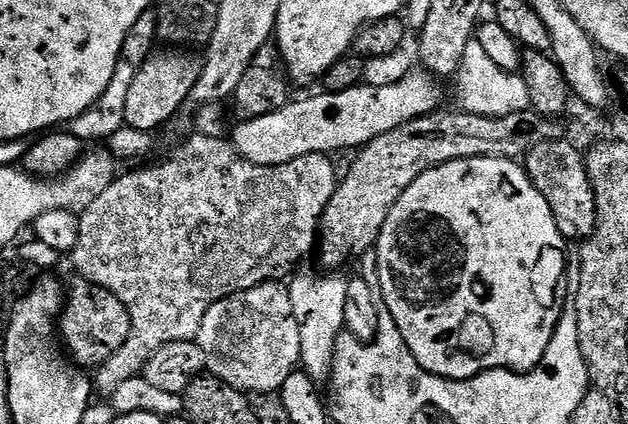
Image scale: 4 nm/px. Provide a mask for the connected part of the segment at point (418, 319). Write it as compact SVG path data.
M473 157L449 161L445 165L430 167L425 173L401 193L398 201L387 213L387 220L379 234L379 241L374 248L373 256L379 262L379 279L377 285L383 294L383 305L396 321L404 343L412 351L413 357L429 373L447 379L471 379L474 375L482 375L484 371L532 371L542 363L549 349L549 341L563 316L564 304L559 303L559 286L563 283L563 274L567 271L567 255L563 252L565 240L557 229L557 221L553 221L553 213L549 209L549 201L537 193L526 170L514 159L498 159L497 157Z

